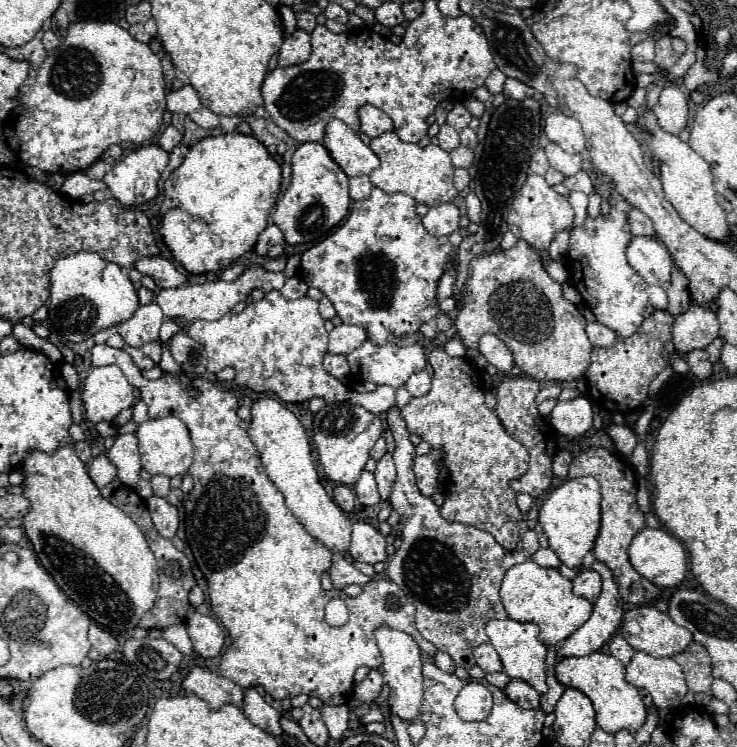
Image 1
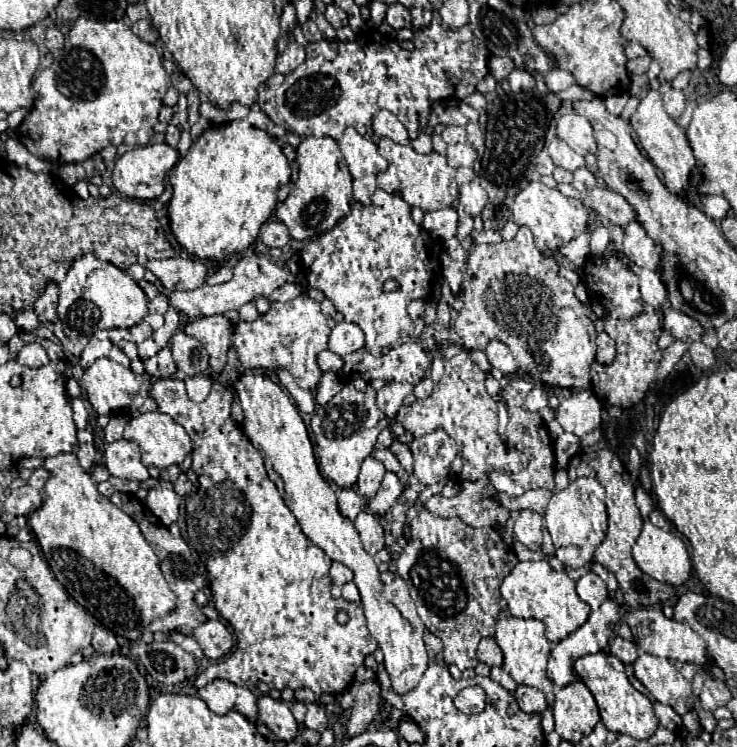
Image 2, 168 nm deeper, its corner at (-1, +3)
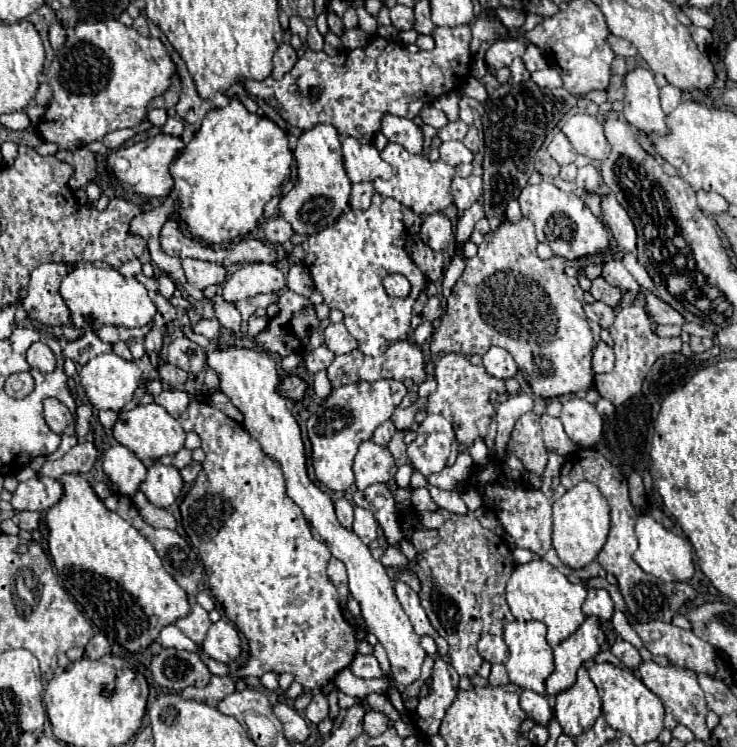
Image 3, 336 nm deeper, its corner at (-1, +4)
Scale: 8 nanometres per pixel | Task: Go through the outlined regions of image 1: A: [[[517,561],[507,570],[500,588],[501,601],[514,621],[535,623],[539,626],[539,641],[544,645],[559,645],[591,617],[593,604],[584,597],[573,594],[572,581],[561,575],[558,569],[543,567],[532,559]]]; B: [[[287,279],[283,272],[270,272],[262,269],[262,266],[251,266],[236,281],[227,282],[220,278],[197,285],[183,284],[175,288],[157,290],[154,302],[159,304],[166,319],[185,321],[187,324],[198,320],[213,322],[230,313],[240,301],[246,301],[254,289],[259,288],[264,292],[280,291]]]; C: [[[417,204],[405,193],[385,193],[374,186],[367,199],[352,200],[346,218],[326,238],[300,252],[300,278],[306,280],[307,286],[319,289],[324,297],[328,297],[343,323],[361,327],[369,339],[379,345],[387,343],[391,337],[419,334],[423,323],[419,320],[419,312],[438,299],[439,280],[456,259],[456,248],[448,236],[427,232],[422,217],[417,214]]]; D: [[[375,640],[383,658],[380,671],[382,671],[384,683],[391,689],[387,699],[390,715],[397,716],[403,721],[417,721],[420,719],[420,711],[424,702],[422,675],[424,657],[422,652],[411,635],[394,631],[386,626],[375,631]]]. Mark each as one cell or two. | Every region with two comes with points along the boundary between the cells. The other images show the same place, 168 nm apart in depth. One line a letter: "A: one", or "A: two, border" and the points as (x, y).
A: one
B: one
C: one
D: one

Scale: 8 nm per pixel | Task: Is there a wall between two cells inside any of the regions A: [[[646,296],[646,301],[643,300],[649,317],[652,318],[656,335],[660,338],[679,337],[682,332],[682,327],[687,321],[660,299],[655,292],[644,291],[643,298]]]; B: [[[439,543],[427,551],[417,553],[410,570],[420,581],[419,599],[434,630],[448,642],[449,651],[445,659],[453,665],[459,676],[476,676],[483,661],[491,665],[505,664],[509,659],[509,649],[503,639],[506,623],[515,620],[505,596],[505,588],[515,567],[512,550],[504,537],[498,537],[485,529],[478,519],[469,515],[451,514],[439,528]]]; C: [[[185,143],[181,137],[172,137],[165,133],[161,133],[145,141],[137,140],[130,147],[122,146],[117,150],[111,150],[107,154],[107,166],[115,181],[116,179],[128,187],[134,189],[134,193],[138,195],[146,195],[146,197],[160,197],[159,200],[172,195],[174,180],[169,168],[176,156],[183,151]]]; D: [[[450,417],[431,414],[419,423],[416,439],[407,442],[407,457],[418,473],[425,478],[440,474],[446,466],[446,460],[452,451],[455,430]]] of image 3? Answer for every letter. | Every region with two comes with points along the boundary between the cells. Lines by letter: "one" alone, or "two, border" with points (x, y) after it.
A: two, border (654, 325), (675, 324), (681, 328)
B: two, border (502, 636), (486, 632), (477, 641), (476, 649), (483, 660)
C: one
D: one

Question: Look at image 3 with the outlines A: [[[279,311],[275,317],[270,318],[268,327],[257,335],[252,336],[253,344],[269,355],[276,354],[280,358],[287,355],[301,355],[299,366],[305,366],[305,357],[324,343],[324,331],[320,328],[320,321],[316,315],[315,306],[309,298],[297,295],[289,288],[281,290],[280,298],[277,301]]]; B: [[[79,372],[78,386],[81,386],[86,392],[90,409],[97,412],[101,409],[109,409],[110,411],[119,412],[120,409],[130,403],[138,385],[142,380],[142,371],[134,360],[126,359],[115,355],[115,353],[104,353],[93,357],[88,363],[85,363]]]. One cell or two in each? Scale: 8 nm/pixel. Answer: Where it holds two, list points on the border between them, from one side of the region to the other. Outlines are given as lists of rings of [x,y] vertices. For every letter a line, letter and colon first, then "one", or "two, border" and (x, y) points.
A: one
B: one

